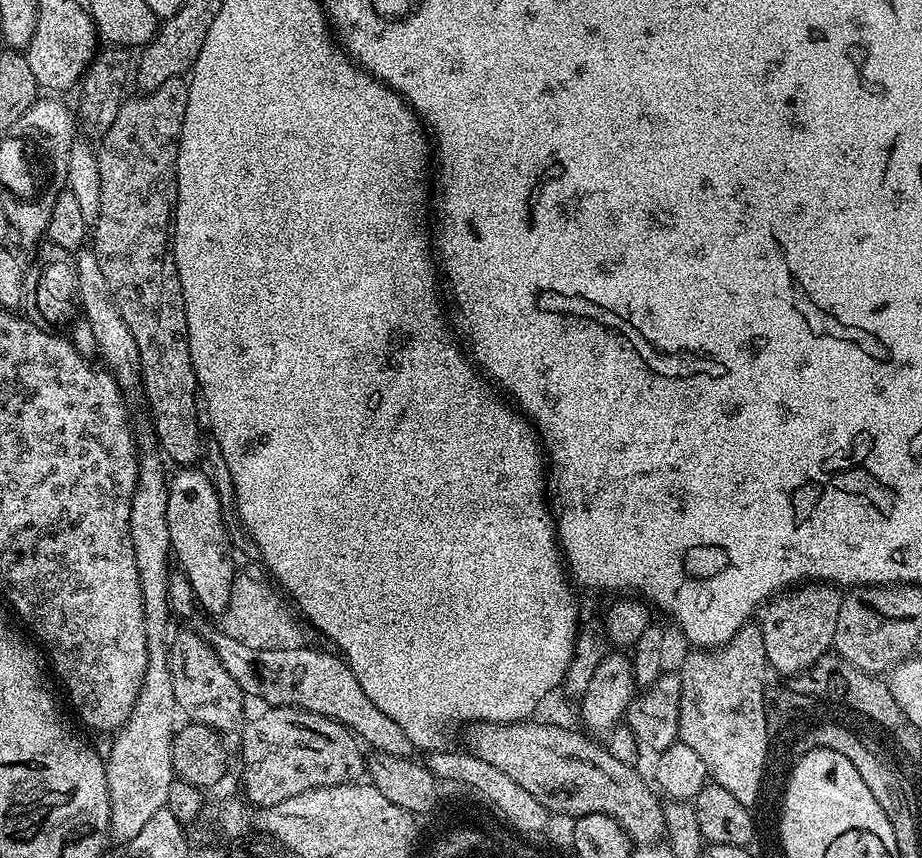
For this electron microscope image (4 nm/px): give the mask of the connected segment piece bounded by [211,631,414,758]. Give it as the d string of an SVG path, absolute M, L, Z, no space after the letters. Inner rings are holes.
M222 631L211 645L223 669L238 682L245 697L257 696L265 700L265 705L274 708L305 708L308 712L337 720L365 745L368 743L373 753L384 752L386 755L407 758L413 755L411 752L414 752L414 746L410 738L406 738L402 726L398 726L394 718L386 718L386 714L382 714L382 710L378 710L378 706L366 698L366 690L358 686L358 678L354 678L347 660L339 655L331 656L328 652L305 646L254 650ZM243 656L246 657L244 664L240 661Z

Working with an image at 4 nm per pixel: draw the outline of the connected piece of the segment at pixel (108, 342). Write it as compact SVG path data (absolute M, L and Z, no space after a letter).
M85 246L75 253L78 264L79 285L81 296L79 311L83 319L94 326L94 342L99 359L106 365L109 372L116 377L116 383L121 389L139 389L140 382L140 359L138 358L138 346L134 346L134 334L122 322L122 314L118 314L118 306L114 302L114 294L110 294L110 285L102 274L102 266L98 266L98 258L91 247Z

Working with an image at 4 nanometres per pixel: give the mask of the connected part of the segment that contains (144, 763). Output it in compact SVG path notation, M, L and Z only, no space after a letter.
M144 426L141 432L139 429L138 448L138 478L134 498L130 502L128 537L134 546L134 562L138 566L138 582L142 586L148 665L128 721L111 737L112 749L106 752L104 765L110 790L110 836L113 841L123 842L129 842L141 833L142 826L167 805L170 786L174 782L172 739L178 727L178 709L169 664L168 560L170 564L172 556L170 526L166 526L169 477L166 472L164 476L165 461L157 451L156 433L151 427Z

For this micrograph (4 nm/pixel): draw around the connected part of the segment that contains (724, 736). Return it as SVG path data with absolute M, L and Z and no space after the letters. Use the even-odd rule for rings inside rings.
M756 622L745 624L743 628L738 630L738 634L734 634L734 638L730 643L719 645L711 654L704 650L692 650L690 654L688 652L683 657L683 664L678 671L678 677L680 677L680 684L678 683L680 694L679 743L690 746L690 750L694 750L694 754L698 754L698 758L702 758L702 762L706 762L706 770L711 783L722 786L722 790L728 791L729 794L734 794L734 798L738 798L738 802L749 806L755 805L755 800L760 796L760 783L764 780L764 767L768 764L768 712L764 709L764 679L767 676L770 676L770 669L766 658L766 646L762 642L760 625Z

